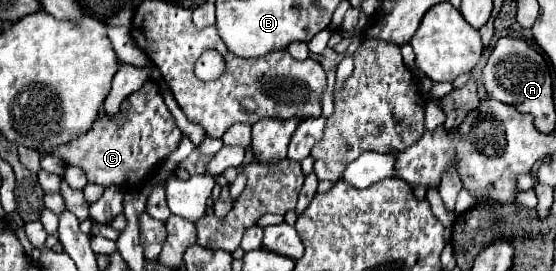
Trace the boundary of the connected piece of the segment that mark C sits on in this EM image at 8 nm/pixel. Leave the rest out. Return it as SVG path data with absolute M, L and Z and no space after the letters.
M147 81L139 91L135 91L121 103L121 111L117 117L109 119L107 115L99 115L93 127L83 137L55 147L49 153L63 159L67 165L81 167L89 183L99 183L103 187L137 187L141 179L151 173L153 167L157 167L179 147L181 137L183 135L175 125L175 119L169 113L157 85L153 81Z

